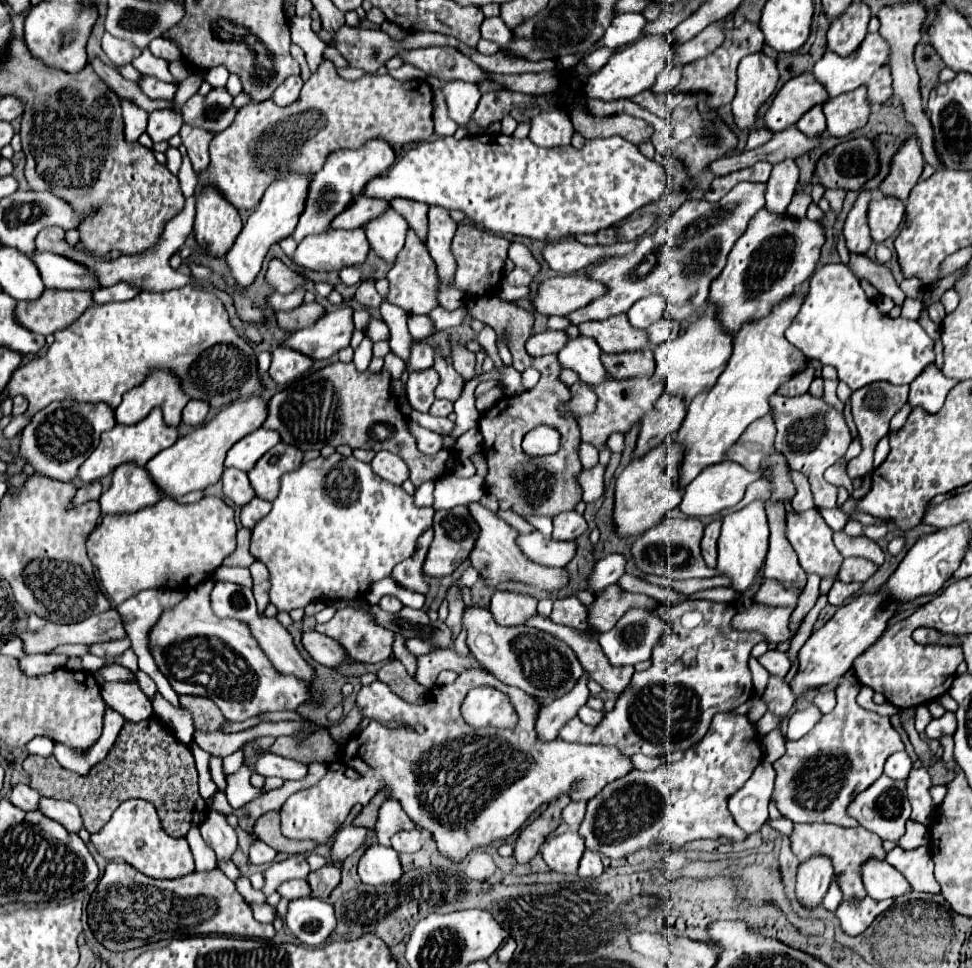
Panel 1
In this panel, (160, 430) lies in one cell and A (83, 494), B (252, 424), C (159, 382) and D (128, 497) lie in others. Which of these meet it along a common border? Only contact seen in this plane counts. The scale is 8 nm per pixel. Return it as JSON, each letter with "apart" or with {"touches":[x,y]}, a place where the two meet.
{"A":{"touches":[90,482]},"B":{"touches":[159,452]},"C":{"touches":[146,416]},"D":{"touches":[129,462]}}

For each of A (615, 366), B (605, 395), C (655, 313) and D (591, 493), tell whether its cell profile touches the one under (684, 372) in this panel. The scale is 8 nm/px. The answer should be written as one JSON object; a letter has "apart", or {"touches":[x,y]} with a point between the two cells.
{"A":{"touches":[655,361]},"B":{"touches":[660,383]},"C":"apart","D":"apart"}

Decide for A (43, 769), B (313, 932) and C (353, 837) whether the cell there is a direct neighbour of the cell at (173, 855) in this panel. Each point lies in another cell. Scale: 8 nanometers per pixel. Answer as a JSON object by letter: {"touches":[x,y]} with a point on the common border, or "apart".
{"A":{"touches":[155,810]},"B":"apart","C":"apart"}

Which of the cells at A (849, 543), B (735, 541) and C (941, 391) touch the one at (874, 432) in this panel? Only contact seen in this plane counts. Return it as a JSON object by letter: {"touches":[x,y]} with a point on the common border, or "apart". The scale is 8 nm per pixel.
{"A":"apart","B":"apart","C":{"touches":[908,392]}}

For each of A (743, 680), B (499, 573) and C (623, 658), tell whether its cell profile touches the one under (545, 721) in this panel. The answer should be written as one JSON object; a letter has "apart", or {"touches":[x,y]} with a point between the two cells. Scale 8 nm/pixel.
{"A":{"touches":[565,724]},"B":"apart","C":"apart"}

